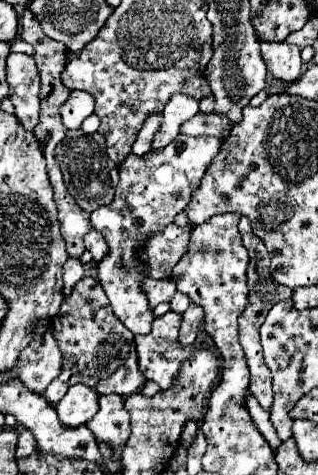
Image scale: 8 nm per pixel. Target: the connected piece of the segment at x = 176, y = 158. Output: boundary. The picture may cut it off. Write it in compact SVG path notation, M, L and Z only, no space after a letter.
M177 135L177 139L159 151L149 151L143 157L129 153L119 165L119 185L115 187L113 203L91 213L91 225L109 245L109 253L97 265L99 283L111 301L113 313L127 329L131 329L133 335L149 333L153 321L153 311L141 287L143 279L147 277L147 265L139 259L139 251L151 235L161 233L169 223L173 223L177 213L185 211L193 191L197 191L219 149L219 139Z

